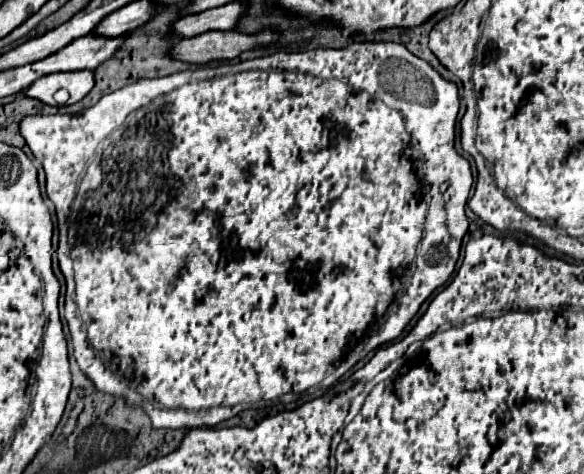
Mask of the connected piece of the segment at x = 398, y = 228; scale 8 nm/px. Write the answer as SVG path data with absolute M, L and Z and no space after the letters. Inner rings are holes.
M360 41L342 49L320 47L304 53L274 53L240 65L220 65L196 71L188 69L168 77L140 79L103 95L96 105L78 115L24 115L24 119L20 119L20 135L46 171L46 193L48 199L54 201L58 229L68 231L66 221L70 221L70 255L68 250L64 258L58 257L58 261L67 287L64 315L70 327L74 357L82 373L98 391L116 395L130 407L144 407L156 429L214 427L241 411L257 408L264 401L298 401L302 393L334 375L340 365L350 369L364 359L366 353L400 337L420 305L450 279L460 255L462 239L468 231L466 201L472 187L472 173L470 163L454 151L458 109L460 99L456 85L444 79L430 63L412 55L402 43ZM214 75L216 79L190 81L190 77Z

